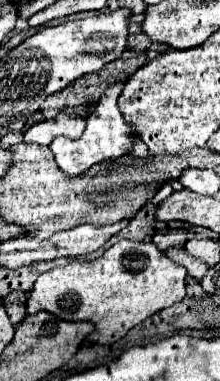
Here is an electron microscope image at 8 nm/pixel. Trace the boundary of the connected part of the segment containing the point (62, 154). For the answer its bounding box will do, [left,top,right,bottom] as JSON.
[50,82,138,174]

